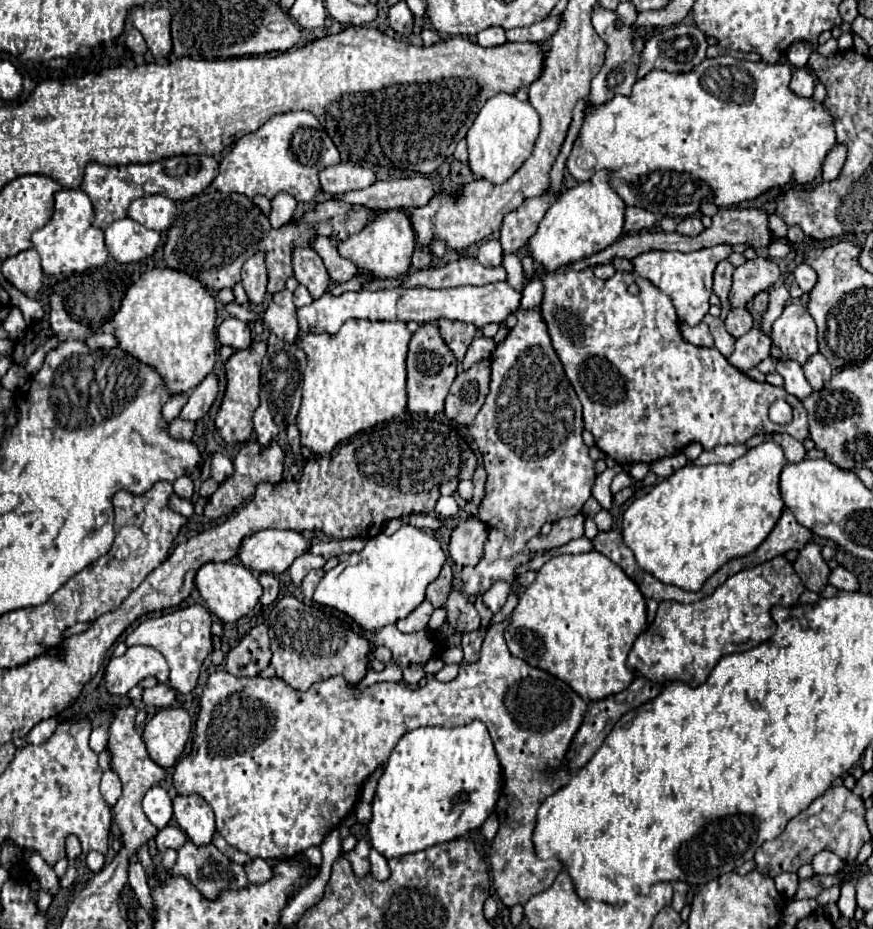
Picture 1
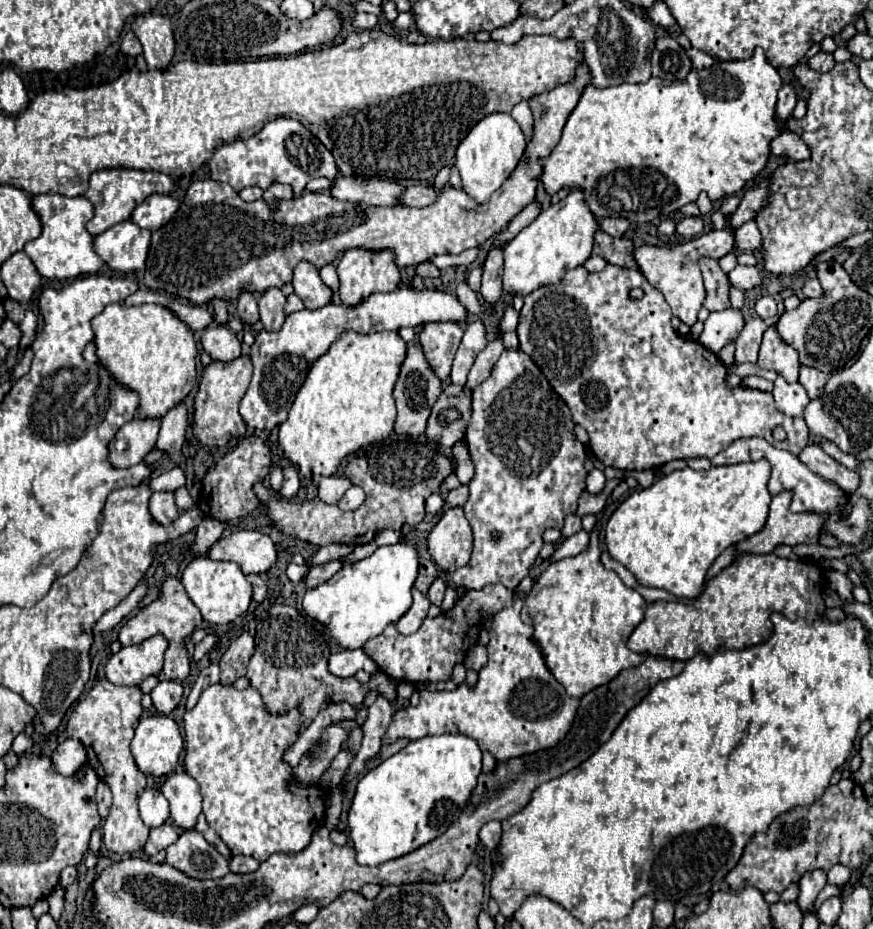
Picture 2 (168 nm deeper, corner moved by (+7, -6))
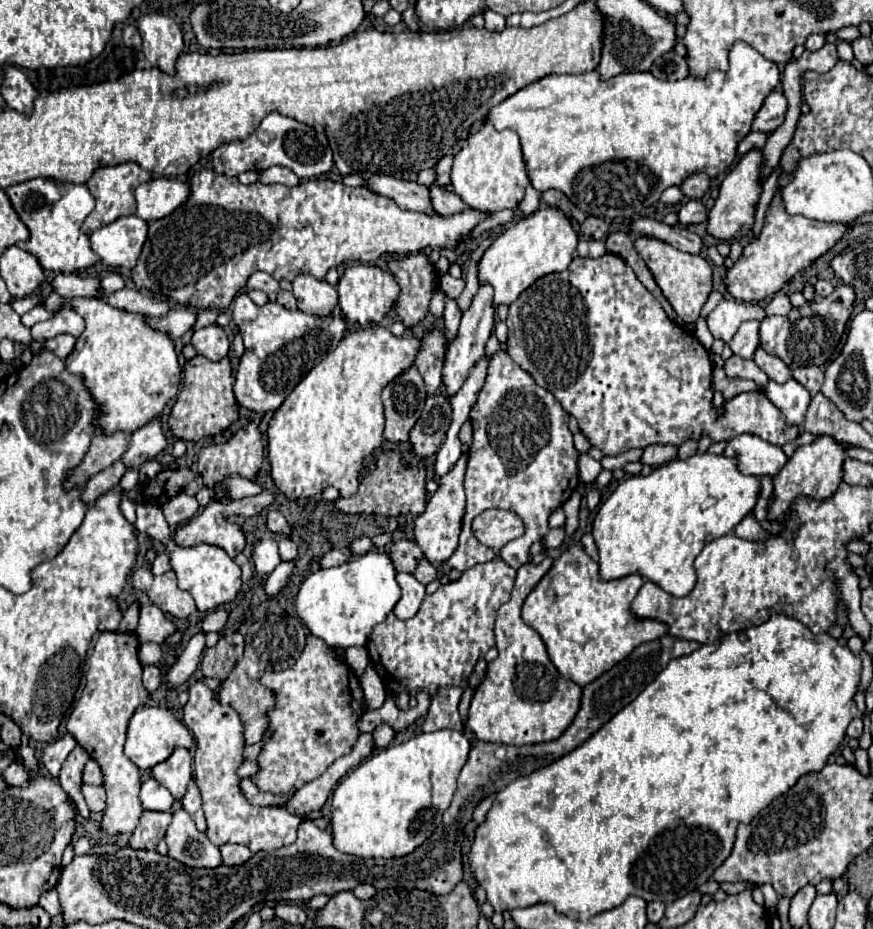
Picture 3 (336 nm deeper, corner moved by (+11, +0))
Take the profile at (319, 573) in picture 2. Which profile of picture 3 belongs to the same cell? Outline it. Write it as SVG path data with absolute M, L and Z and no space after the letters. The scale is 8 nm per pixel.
M332 549L332 551L328 551L322 559L320 559L320 567L322 569L328 569L328 567L338 567L338 565L342 565L342 563L346 563L348 559L352 557L352 553L350 553L350 549Z

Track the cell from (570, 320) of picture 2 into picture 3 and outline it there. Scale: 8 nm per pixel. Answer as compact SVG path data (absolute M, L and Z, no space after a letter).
M606 253L600 259L586 259L586 257L574 257L570 267L562 273L550 273L540 277L536 283L532 283L512 305L508 311L508 353L514 359L514 363L518 363L524 371L528 371L534 381L540 387L546 387L564 407L566 413L574 415L580 431L584 433L584 437L590 441L592 447L598 447L606 457L614 457L620 453L626 453L630 449L646 449L648 445L674 445L680 447L686 441L700 441L704 435L710 437L712 443L720 443L720 441L730 441L740 433L752 433L762 437L764 441L772 443L772 445L786 445L790 441L794 441L798 437L798 427L796 425L786 425L786 417L782 415L782 411L770 403L770 399L764 395L764 391L750 391L750 393L740 393L732 399L726 399L722 403L722 407L714 405L714 391L712 391L712 369L714 363L710 359L710 353L702 347L702 343L696 339L696 335L692 335L686 329L680 329L676 323L672 323L668 319L668 315L664 313L662 305L656 301L656 297L636 279L634 271L626 265L626 261L618 255Z

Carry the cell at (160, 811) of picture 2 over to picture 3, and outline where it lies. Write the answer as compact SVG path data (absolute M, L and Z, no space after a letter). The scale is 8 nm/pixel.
M150 777L148 781L142 783L140 803L148 811L170 811L174 799L172 799L170 791L166 791L166 787L162 787L156 779Z

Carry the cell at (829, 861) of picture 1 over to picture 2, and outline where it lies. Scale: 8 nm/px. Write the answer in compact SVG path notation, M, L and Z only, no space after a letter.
M816 869L816 871L810 871L806 873L802 879L800 879L800 895L798 895L798 907L802 913L810 913L812 907L814 907L814 901L818 897L818 893L824 889L826 885L826 873Z

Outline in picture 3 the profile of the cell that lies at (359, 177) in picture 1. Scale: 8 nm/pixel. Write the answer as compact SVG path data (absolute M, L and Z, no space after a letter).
M374 175L374 177L366 179L364 187L370 189L372 193L392 199L400 209L434 213L430 207L430 199L426 199L428 187L418 185L414 181L404 181L404 179L396 179L396 177L388 177L388 175Z

